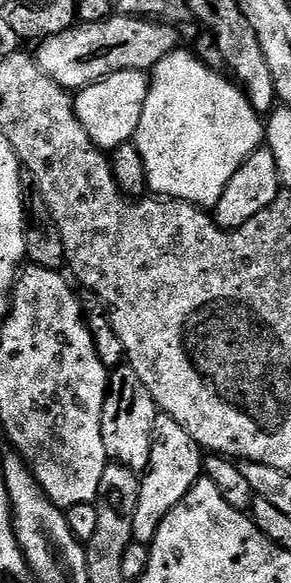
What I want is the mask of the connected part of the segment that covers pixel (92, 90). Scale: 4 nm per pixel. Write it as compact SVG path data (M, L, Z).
M121 70L109 74L96 84L90 84L74 97L75 113L89 138L98 148L110 150L130 144L135 139L135 131L141 122L141 110L145 106L149 76L147 72Z

